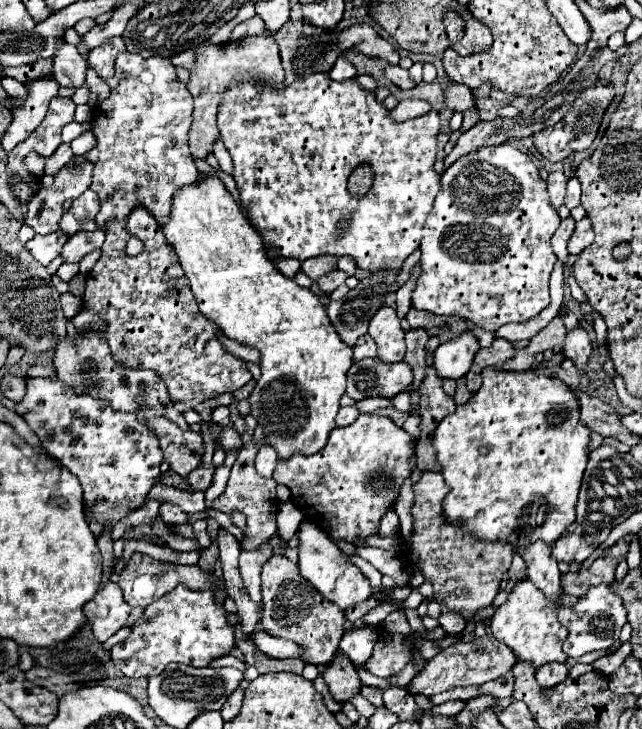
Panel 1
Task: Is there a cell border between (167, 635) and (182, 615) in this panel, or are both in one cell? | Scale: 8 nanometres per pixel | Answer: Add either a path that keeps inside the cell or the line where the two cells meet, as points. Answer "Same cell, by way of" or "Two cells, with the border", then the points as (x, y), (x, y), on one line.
Same cell, by way of (177, 627)

